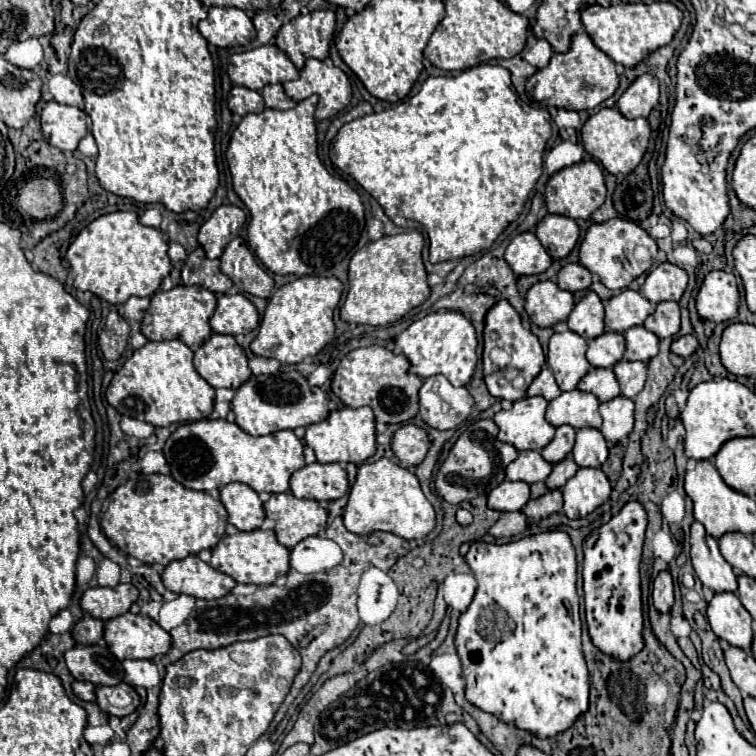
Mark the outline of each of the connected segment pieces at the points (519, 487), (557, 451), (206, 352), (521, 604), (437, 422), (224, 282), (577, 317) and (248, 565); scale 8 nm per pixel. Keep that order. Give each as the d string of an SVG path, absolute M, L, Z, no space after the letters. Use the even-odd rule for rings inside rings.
M503 481L489 493L487 507L495 509L495 511L521 511L527 501L529 501L529 485L527 483Z
M561 425L561 427L557 427L553 441L541 451L541 455L551 465L559 463L561 459L565 459L565 455L571 453L573 443L575 443L575 429L569 425Z
M211 335L209 341L205 341L197 351L195 351L195 369L197 373L215 389L219 387L229 387L237 389L241 383L245 383L251 377L251 369L247 367L247 357L243 349L237 345L233 335Z
M547 531L547 533L539 533L539 535L531 535L531 537L523 537L519 541L507 543L507 545L495 545L495 543L483 543L483 541L475 541L471 543L465 561L471 569L471 573L477 579L477 593L473 597L473 603L469 605L469 609L459 617L459 629L455 635L455 645L457 645L457 655L461 659L463 665L463 673L465 673L465 699L469 703L473 703L475 707L479 707L481 711L487 711L491 715L495 715L497 719L501 719L503 723L511 723L517 729L529 731L539 739L547 739L553 737L561 731L567 731L575 721L577 715L585 713L589 707L589 690L590 679L587 675L587 665L583 659L581 649L582 627L581 619L579 619L579 597L577 597L577 589L575 589L575 581L577 581L577 563L575 563L575 549L571 545L571 539L565 531Z
M443 375L425 379L423 389L419 391L419 403L419 415L429 427L435 429L457 427L473 409L473 397L469 391L465 387L453 387Z
M201 247L187 257L181 279L183 285L201 285L213 293L225 293L233 285L233 281L221 273L219 259L209 259Z
M589 291L571 311L567 325L573 333L585 337L585 339L595 339L597 335L605 333L603 325L603 303L597 297L597 293Z
M247 531L247 533L235 533L225 535L215 547L213 547L213 559L209 565L229 577L233 577L237 583L253 583L253 585L271 585L277 581L277 577L285 575L289 571L289 549L281 545L275 537L275 531Z

